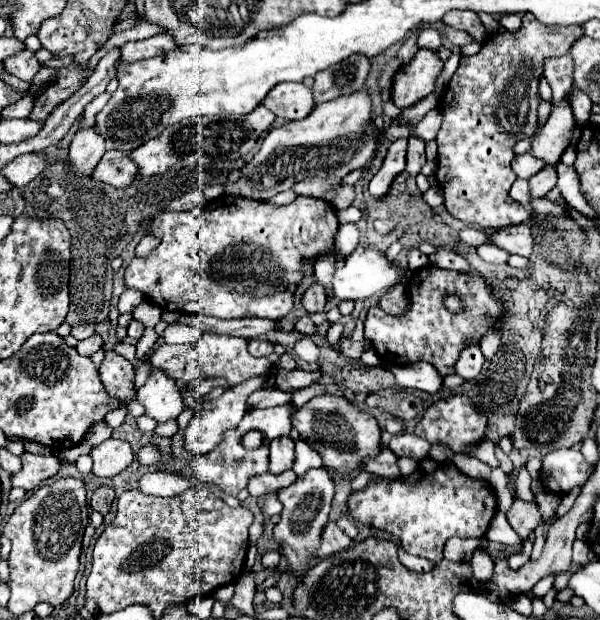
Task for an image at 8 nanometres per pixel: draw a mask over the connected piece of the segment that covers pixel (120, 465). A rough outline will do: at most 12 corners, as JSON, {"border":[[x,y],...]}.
{"border":[[109,438],[91,452],[93,474],[113,478],[133,462],[125,440]]}

